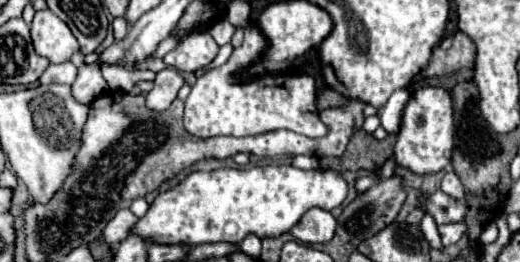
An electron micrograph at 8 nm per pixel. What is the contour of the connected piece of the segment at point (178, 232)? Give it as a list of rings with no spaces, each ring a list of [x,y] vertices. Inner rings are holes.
[[[263,165],[263,167],[245,167],[245,169],[217,169],[217,171],[193,171],[175,187],[161,191],[155,201],[149,205],[149,211],[137,219],[131,233],[139,235],[149,243],[159,245],[203,245],[203,243],[233,243],[239,245],[247,235],[279,237],[287,233],[305,211],[311,207],[335,209],[339,207],[349,193],[349,183],[339,171],[333,169],[311,169],[303,171],[291,165]]]

